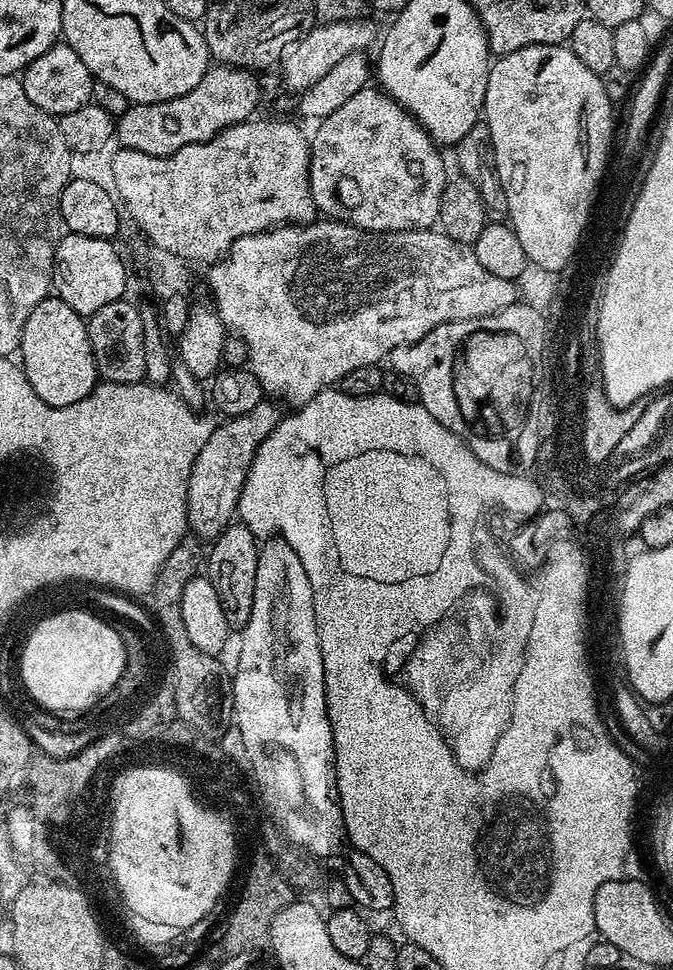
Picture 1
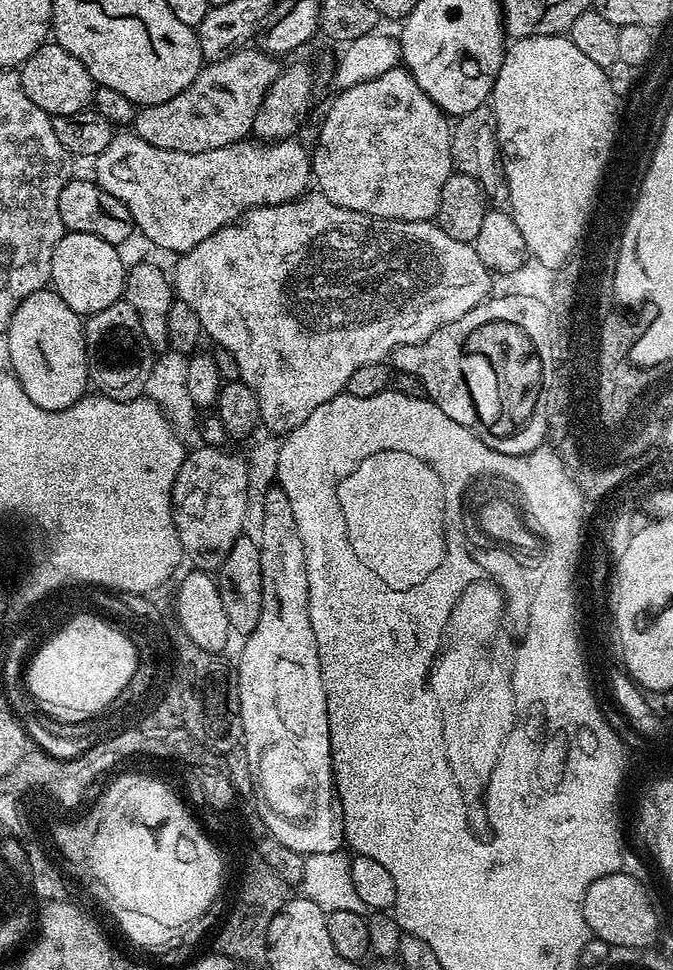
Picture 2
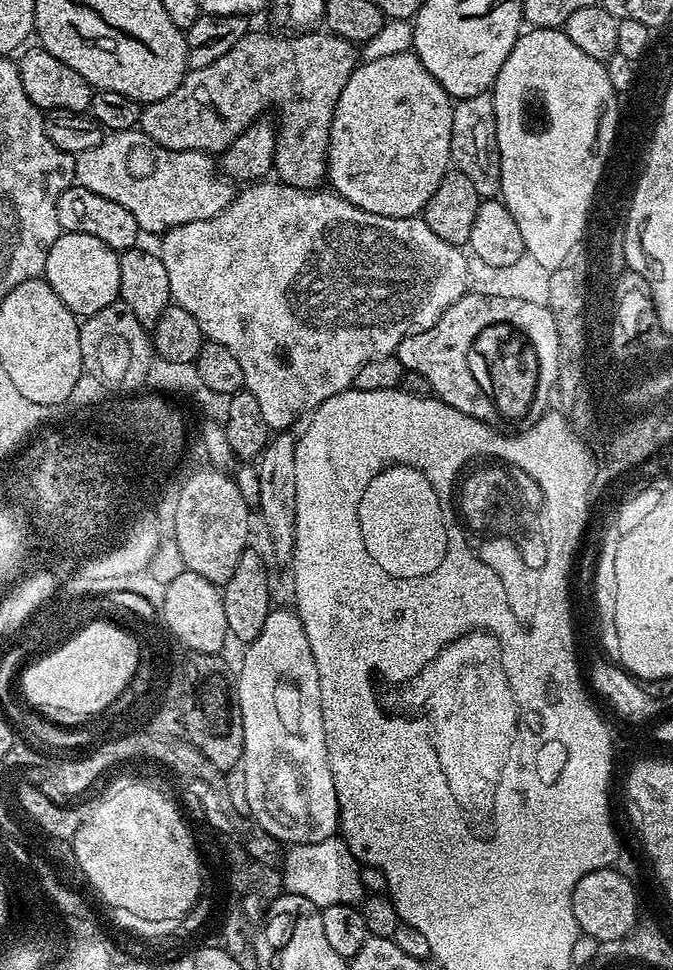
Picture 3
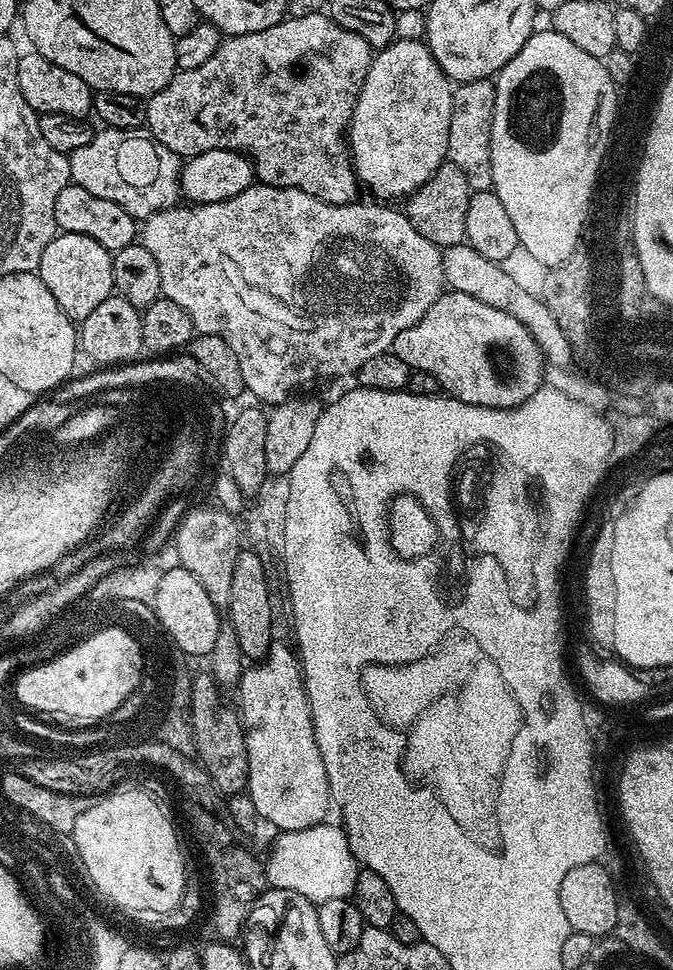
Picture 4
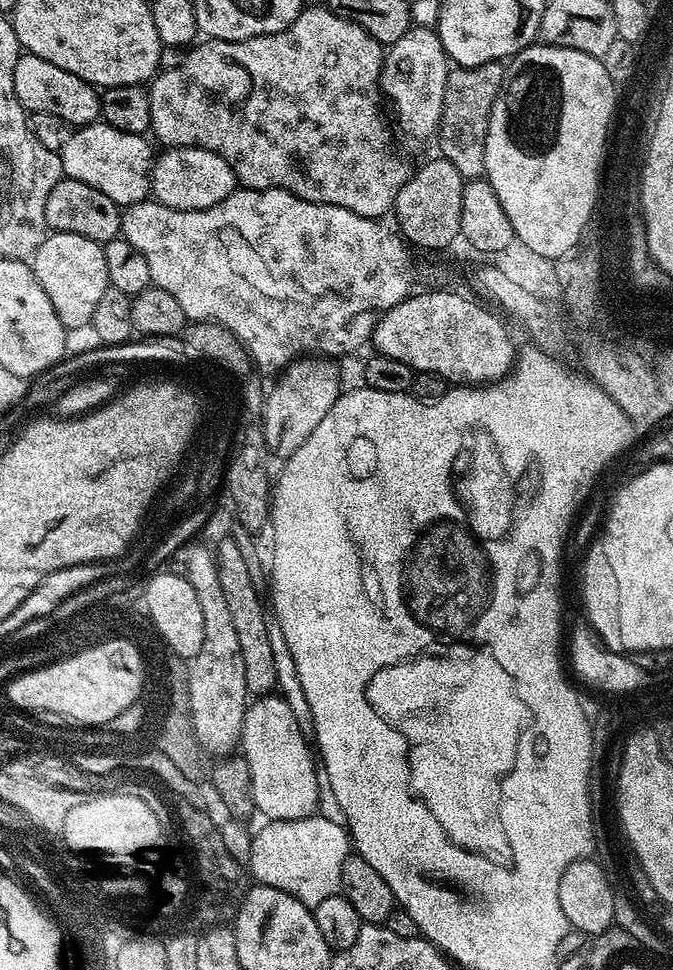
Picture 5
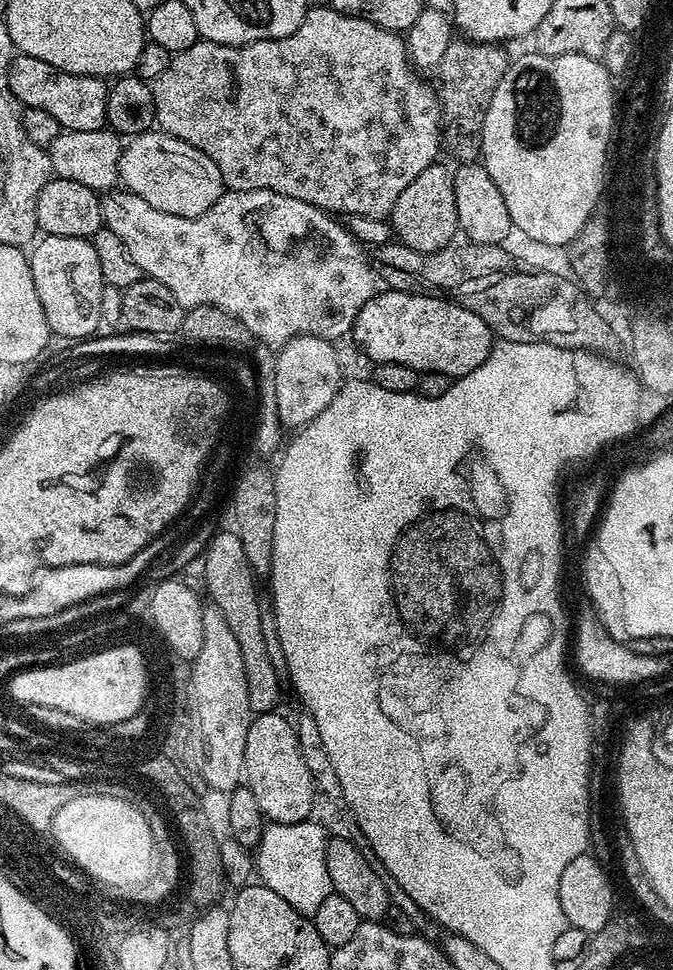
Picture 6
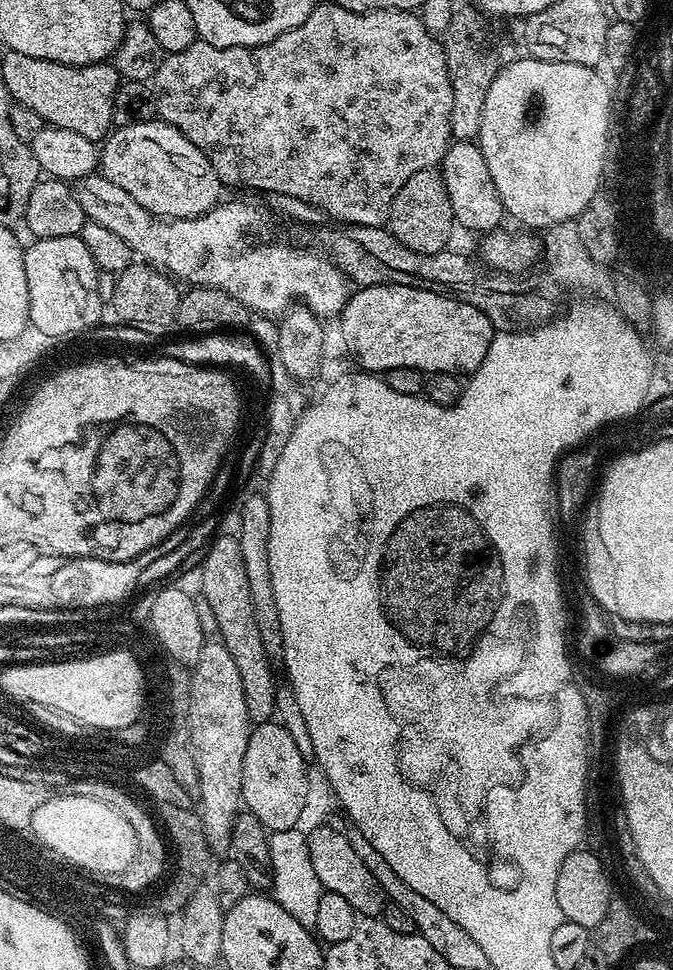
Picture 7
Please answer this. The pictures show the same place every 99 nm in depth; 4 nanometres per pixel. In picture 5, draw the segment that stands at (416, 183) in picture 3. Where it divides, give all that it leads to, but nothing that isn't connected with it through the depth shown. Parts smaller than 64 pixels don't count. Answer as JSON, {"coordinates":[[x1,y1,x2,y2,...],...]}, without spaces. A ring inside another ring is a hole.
{"coordinates":[[413,26,398,42,387,45,380,71,380,91,383,99,392,103,397,126,410,139,431,141,435,137,442,118,449,71,450,61,435,27]]}

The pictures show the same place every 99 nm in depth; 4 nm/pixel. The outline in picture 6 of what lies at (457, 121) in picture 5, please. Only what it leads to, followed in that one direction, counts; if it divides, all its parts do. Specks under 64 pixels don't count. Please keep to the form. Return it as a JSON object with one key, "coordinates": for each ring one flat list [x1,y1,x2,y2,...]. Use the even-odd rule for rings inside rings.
{"coordinates":[[456,38,450,46,446,46,446,54,442,54,438,69,440,134,443,151,449,152,456,162,472,162,481,155,480,131,484,125,486,110,510,63,509,57,492,56,492,52,494,48,491,44,477,44,474,40]]}

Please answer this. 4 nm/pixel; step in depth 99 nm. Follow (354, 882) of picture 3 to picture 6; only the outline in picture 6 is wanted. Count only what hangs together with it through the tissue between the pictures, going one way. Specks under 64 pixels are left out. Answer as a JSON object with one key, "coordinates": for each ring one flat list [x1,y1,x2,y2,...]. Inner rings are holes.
{"coordinates":[[311,819,293,824,265,823,262,838,254,849,254,872,259,883,290,902,298,914,315,917,318,906,333,895,330,874,326,870,329,839,325,827]]}

